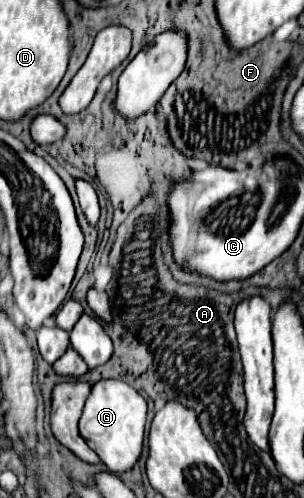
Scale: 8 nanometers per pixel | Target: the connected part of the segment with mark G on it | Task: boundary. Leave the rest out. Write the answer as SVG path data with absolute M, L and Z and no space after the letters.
M99 380L93 384L91 394L87 398L79 432L83 440L93 448L103 464L111 472L127 472L131 470L143 452L143 438L145 438L145 420L147 420L147 402L145 398L121 380Z

